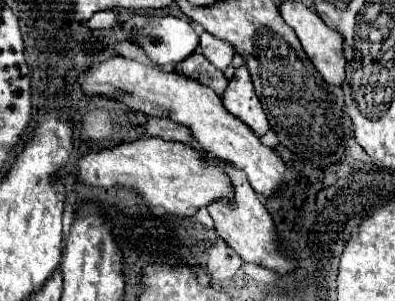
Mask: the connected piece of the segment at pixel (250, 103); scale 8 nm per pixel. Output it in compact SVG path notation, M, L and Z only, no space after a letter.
M240 66L236 70L234 78L230 80L230 84L222 96L222 104L228 108L230 114L240 118L244 124L248 124L258 136L268 132L270 126L268 126L266 114L262 110L262 104L254 92L252 78L250 78L246 66Z

